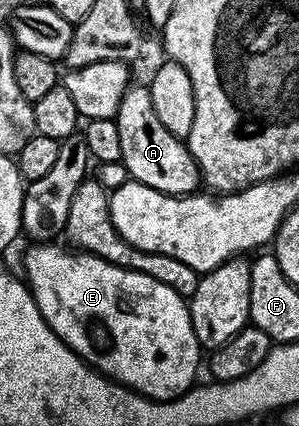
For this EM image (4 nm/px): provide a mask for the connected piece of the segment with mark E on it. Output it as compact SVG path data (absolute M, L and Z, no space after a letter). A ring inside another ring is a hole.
M34 243L31 244L30 247L31 249L27 251L26 258L23 259L22 265L26 268L24 280L29 288L30 294L34 297L36 307L40 311L43 319L48 323L48 327L52 327L54 334L57 335L73 353L78 354L91 369L97 369L103 377L109 377L117 381L118 384L142 394L143 397L149 397L151 401L175 401L177 397L181 397L182 394L192 388L195 384L194 376L198 373L198 353L200 354L200 346L194 334L194 328L192 327L190 307L187 298L180 296L176 291L172 291L172 287L160 283L160 279L152 279L152 275L144 275L135 269L125 269L119 265L113 265L91 253L75 251L70 247L61 249L58 243Z

